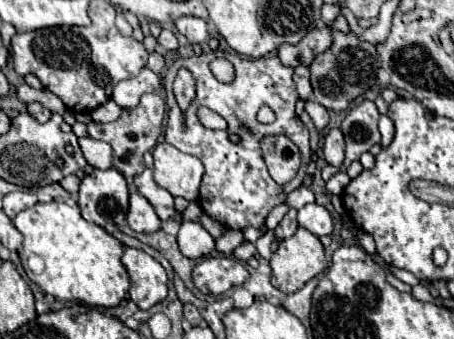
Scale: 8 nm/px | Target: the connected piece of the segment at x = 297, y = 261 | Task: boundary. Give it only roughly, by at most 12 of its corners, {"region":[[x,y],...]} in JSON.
{"region":[[299,227],[279,243],[271,283],[295,293],[327,267],[319,237]]}

